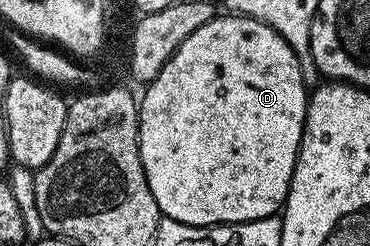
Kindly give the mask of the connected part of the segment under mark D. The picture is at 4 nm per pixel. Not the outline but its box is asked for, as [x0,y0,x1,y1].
[138,16,308,228]

